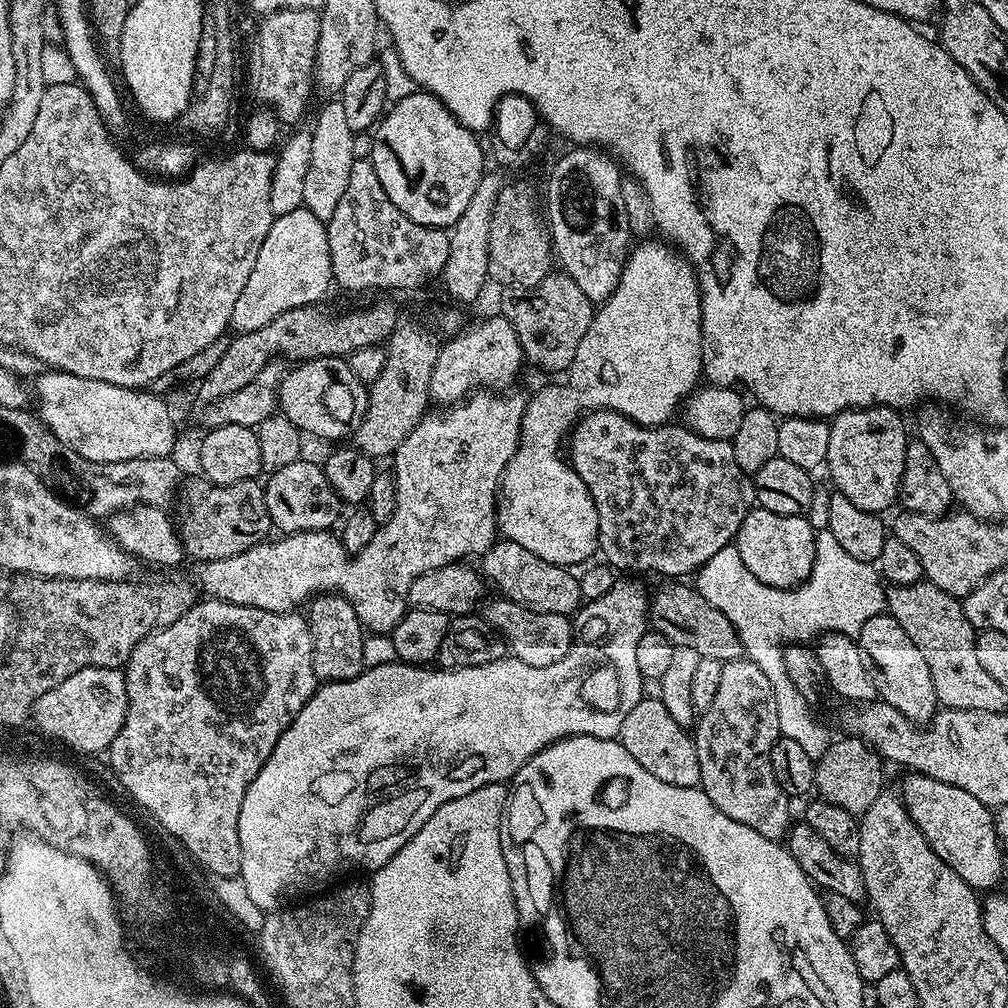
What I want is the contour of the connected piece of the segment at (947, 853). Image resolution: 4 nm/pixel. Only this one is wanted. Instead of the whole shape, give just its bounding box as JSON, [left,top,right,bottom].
[898,772,1005,889]

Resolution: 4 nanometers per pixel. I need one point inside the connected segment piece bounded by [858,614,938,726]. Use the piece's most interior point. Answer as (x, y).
(902, 679)

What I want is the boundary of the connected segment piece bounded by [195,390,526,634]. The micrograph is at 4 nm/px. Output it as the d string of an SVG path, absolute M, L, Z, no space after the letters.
M492 390L474 392L458 404L453 404L445 407L443 410L436 410L436 413L433 411L431 414L425 415L424 419L418 422L418 426L414 426L414 430L410 430L410 434L402 442L402 446L398 446L398 450L394 453L394 461L396 460L396 468L394 467L396 475L396 509L394 510L394 514L385 524L377 527L374 538L370 538L368 545L360 552L350 555L350 553L344 549L343 544L341 544L339 535L333 534L331 531L284 534L276 538L280 540L272 538L263 544L255 544L254 547L246 550L242 554L234 554L230 558L222 558L221 560L203 561L203 563L197 567L200 569L196 572L197 581L195 580L195 583L198 585L199 591L203 593L205 597L213 600L221 600L222 602L230 602L231 604L241 604L242 606L250 606L251 608L261 608L267 612L296 612L297 609L299 609L299 604L304 606L321 594L336 593L345 596L350 602L350 606L354 606L354 610L358 614L361 624L364 625L369 633L384 632L384 634L390 634L396 629L398 622L404 617L405 612L409 611L408 595L410 594L410 586L413 584L414 578L418 578L418 574L426 574L430 570L441 568L447 564L467 561L469 559L467 556L479 558L483 556L498 539L498 529L496 527L496 497L500 490L500 479L504 477L506 466L512 461L516 453L516 448L520 445L520 427L522 426L524 405L526 403L525 393L516 392L513 396L504 395L508 394L497 394Z

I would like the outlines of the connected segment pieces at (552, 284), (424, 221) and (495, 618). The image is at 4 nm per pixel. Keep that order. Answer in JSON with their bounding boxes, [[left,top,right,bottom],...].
[[502,274,592,373],[370,90,486,229],[482,598,574,666]]

